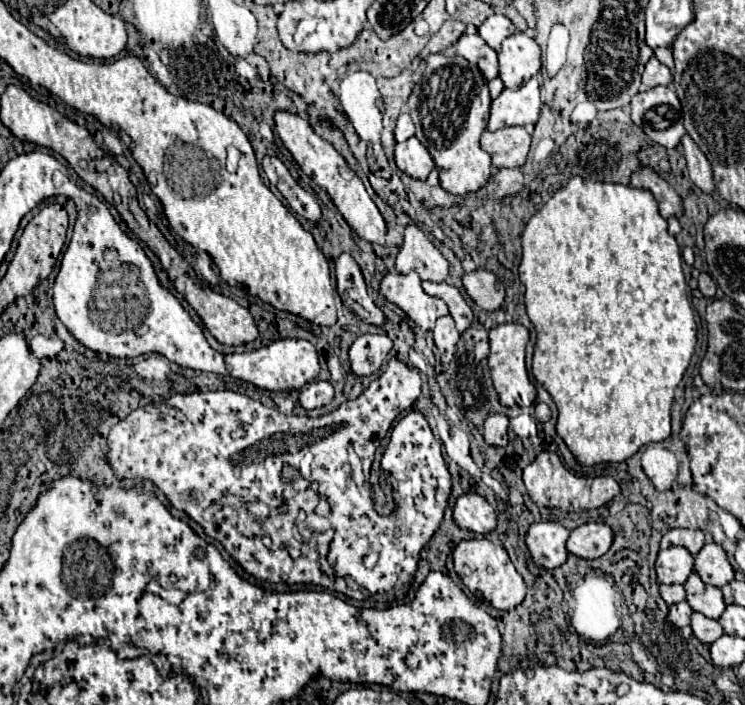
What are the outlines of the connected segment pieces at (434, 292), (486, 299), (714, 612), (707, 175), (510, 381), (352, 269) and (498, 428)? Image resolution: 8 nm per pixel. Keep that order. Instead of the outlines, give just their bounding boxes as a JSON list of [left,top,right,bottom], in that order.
[[422,282,472,332],[462,270,504,310],[684,574,726,620],[682,134,714,194],[490,324,536,408],[335,253,384,324],[484,414,508,447]]

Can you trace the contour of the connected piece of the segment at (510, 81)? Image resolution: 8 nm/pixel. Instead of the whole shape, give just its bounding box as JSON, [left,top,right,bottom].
[498,32,540,88]

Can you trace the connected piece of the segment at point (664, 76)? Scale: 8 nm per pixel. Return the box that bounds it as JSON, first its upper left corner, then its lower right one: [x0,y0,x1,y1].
[642,56,672,90]

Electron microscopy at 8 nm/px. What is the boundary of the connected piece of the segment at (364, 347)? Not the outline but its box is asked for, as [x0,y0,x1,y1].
[350,334,392,376]

